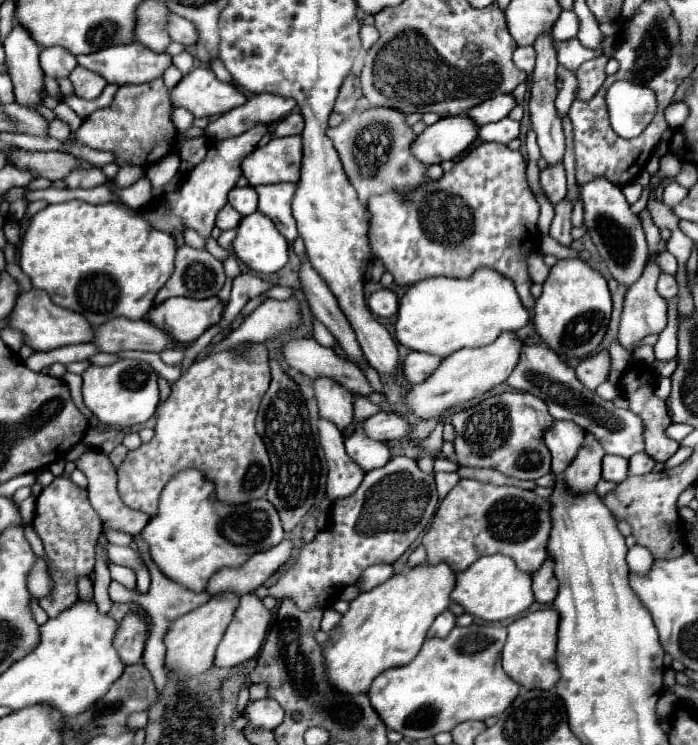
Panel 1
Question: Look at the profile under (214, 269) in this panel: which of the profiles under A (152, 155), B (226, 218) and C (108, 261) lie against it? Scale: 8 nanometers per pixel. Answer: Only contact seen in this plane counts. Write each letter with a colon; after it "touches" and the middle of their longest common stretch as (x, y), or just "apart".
A: apart
B: apart
C: touches (169, 276)

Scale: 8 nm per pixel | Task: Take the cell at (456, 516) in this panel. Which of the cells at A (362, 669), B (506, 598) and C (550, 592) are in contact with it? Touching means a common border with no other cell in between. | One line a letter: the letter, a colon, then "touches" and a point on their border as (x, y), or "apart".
A: touches (441, 562)
B: touches (497, 553)
C: touches (540, 567)

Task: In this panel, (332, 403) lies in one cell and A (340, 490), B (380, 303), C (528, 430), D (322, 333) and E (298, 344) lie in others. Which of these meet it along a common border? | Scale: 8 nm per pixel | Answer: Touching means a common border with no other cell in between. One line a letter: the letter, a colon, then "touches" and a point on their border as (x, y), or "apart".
A: touches (332, 422)
B: apart
C: apart
D: apart
E: touches (336, 381)

